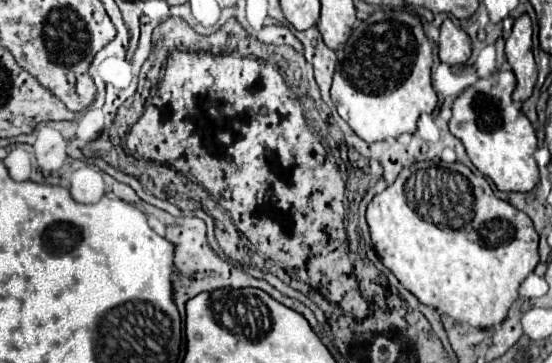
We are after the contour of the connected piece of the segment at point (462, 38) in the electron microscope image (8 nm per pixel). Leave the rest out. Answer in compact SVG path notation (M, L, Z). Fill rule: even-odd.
M449 18L441 24L441 36L438 39L438 57L449 66L465 64L471 56L471 38Z

